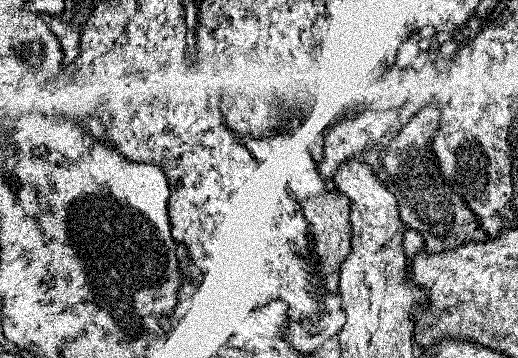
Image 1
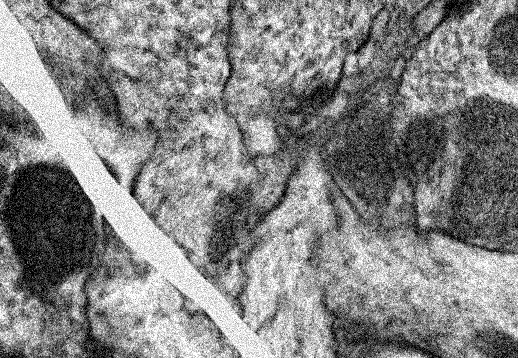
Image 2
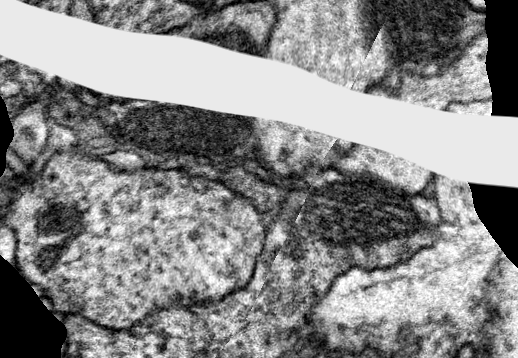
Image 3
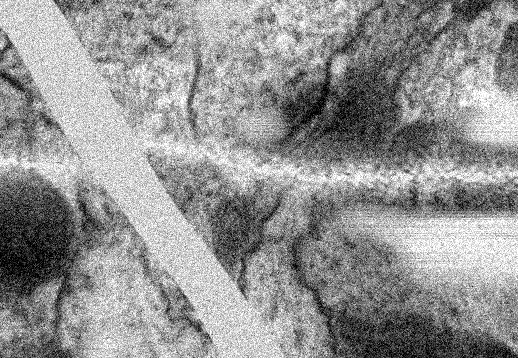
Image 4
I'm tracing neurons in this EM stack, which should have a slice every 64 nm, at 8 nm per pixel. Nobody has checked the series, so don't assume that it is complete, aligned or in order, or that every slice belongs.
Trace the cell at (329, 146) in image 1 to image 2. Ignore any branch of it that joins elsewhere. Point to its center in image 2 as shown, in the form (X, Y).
(339, 101)

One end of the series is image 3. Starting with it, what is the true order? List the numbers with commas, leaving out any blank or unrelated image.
3, 4, 2, 1

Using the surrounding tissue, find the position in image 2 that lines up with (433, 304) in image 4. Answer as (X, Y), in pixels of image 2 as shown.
(434, 298)

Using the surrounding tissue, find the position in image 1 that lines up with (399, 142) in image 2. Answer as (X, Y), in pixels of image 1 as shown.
(454, 161)

